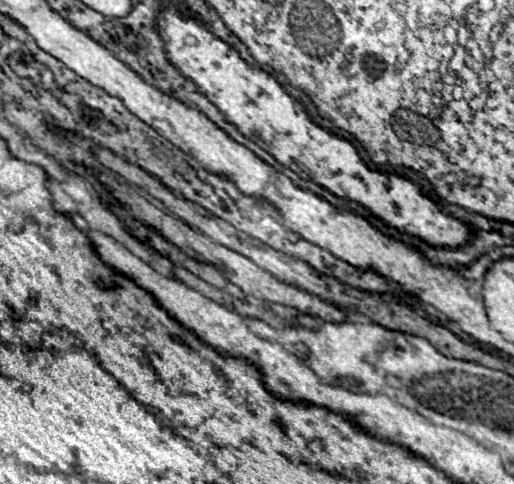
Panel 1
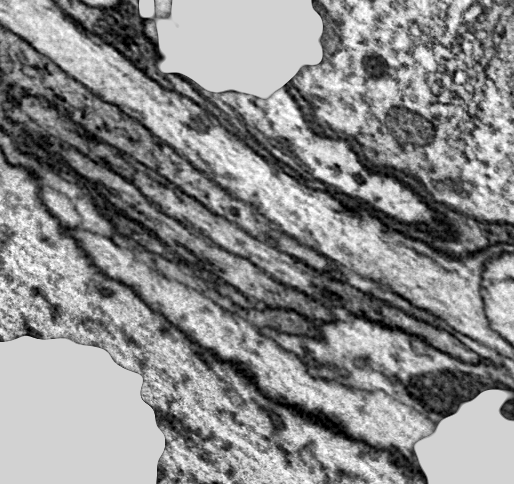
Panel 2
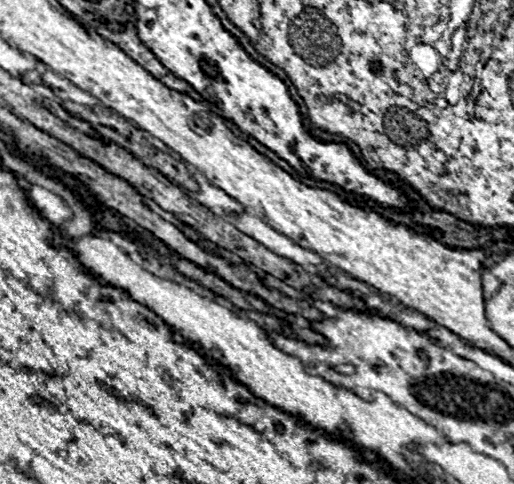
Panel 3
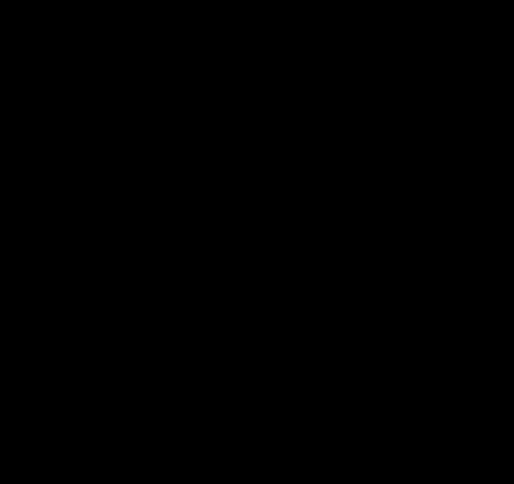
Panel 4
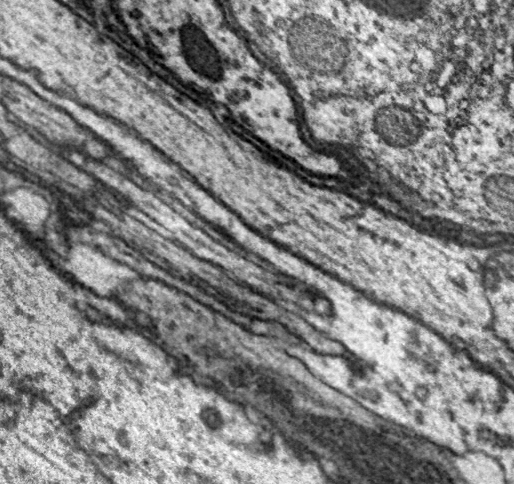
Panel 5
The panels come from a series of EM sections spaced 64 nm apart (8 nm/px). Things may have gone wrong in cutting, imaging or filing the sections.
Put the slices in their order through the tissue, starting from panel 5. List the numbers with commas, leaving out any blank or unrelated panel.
5, 3, 2, 1

